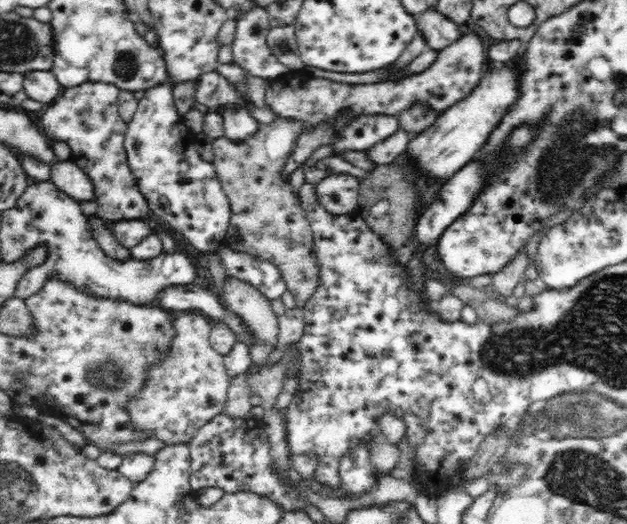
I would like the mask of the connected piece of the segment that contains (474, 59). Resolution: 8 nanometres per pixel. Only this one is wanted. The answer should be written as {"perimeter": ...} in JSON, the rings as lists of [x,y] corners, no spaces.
{"perimeter":[[[477,34],[461,36],[451,45],[438,50],[435,61],[427,69],[417,75],[405,75],[399,81],[380,83],[363,83],[349,85],[319,79],[315,75],[305,83],[295,83],[293,77],[285,77],[283,81],[273,82],[266,90],[266,103],[278,117],[297,120],[303,123],[306,132],[315,128],[327,128],[333,133],[342,131],[348,124],[358,120],[360,116],[398,116],[415,104],[423,104],[437,113],[454,108],[459,101],[470,96],[485,76],[485,53],[483,43]]]}

